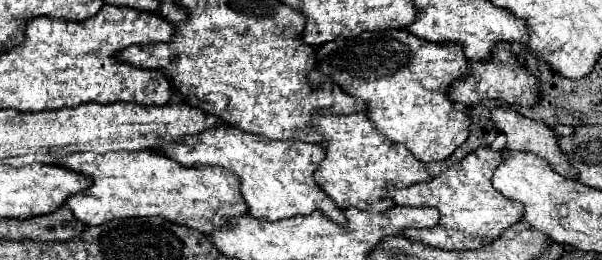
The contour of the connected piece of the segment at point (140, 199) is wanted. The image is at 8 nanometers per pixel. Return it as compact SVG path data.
M111 151L111 153L67 153L67 157L59 157L55 165L65 167L69 171L81 173L91 179L91 185L77 195L71 195L63 205L75 213L75 217L85 225L103 225L111 219L123 217L165 217L169 221L193 227L201 233L207 233L213 227L219 227L227 217L239 217L247 213L247 205L239 193L237 175L221 167L183 167L173 159L159 155L155 151Z

